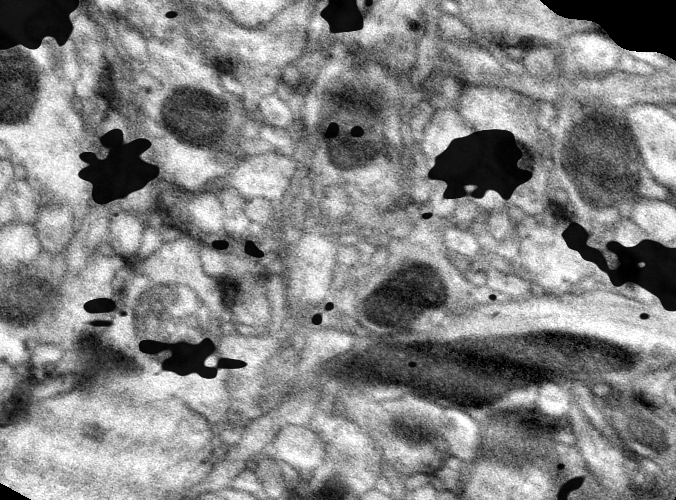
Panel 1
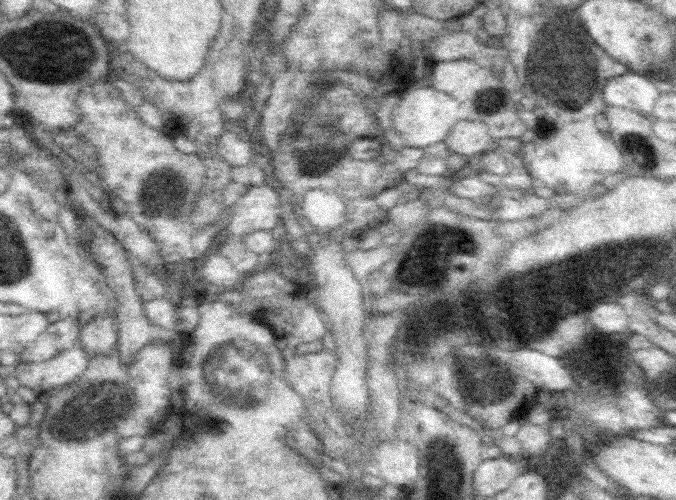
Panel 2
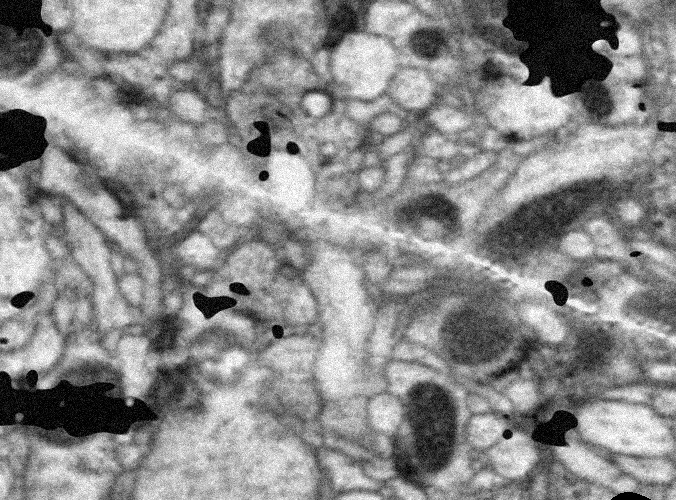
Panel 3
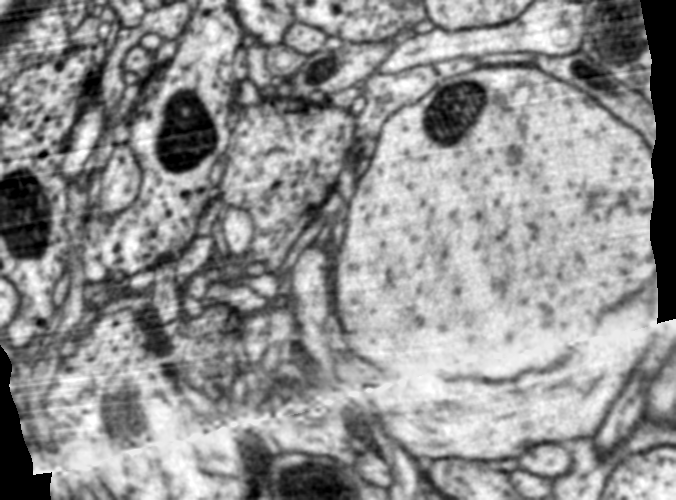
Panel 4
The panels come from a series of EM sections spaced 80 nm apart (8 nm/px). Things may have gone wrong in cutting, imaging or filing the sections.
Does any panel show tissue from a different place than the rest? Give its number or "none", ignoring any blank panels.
4

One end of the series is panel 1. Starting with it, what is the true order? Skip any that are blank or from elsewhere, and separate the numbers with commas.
1, 2, 3

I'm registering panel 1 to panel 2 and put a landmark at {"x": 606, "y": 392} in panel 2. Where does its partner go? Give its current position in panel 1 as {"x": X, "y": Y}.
{"x": 511, "y": 478}

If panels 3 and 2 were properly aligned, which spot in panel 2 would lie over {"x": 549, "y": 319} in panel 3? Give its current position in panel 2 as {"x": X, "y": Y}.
{"x": 559, "y": 368}

